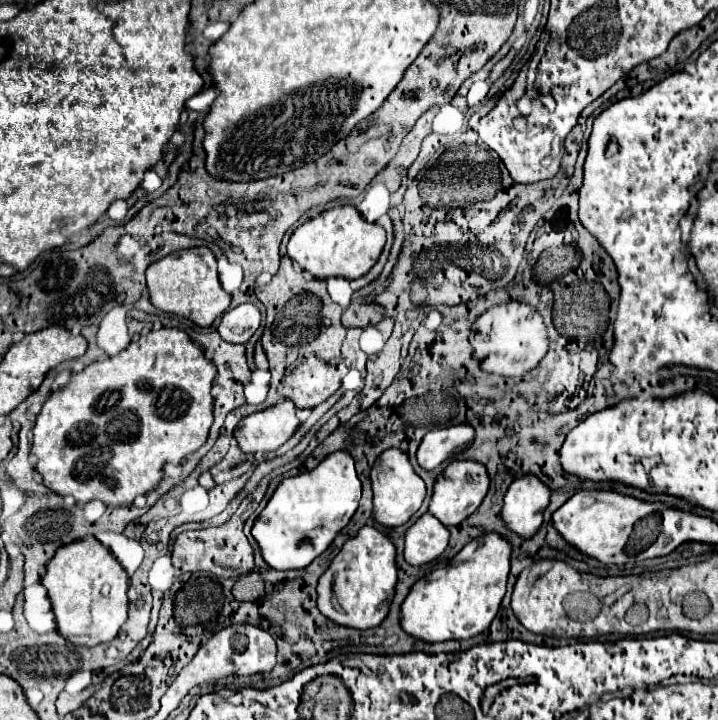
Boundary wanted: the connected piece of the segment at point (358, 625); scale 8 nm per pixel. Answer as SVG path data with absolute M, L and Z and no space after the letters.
M365 525L341 547L339 555L321 575L317 585L317 609L337 625L351 629L371 629L385 619L395 593L395 583L397 567L393 543L375 527Z

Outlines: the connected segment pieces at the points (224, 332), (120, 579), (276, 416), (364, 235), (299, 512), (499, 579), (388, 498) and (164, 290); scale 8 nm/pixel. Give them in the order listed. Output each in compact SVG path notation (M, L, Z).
M253 303L229 309L217 327L219 335L231 343L247 343L261 325L261 313Z
M85 537L59 547L47 565L41 583L49 593L59 633L73 645L95 647L107 643L119 633L127 619L129 575L111 551L95 537Z
M283 401L265 411L243 417L235 429L235 439L243 453L277 451L297 431L297 407L293 401Z
M333 207L317 217L309 219L295 229L287 243L287 253L297 261L305 271L313 273L319 279L327 277L345 277L359 279L363 277L379 259L385 247L385 229L377 223L369 223L359 215L357 207Z
M349 451L327 455L313 471L283 479L253 525L253 537L273 569L303 569L319 557L349 523L361 499L361 481Z
M497 533L467 543L447 569L435 569L411 587L401 603L401 629L425 643L461 641L483 633L495 619L505 595L509 555L509 543Z
M387 449L379 455L371 469L371 483L373 483L373 519L383 527L405 525L421 507L425 497L423 479L413 471L409 457L399 449Z
M205 247L179 251L175 255L163 257L161 261L155 261L147 269L147 289L151 295L151 303L157 309L187 317L199 327L209 327L231 305L231 295L225 293L219 283L217 259Z

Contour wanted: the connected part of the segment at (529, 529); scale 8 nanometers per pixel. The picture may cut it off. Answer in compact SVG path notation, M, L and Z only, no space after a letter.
M515 479L515 483L511 483L505 493L501 519L513 535L523 541L531 539L543 523L543 509L547 507L547 503L549 491L547 487L543 487L541 479Z

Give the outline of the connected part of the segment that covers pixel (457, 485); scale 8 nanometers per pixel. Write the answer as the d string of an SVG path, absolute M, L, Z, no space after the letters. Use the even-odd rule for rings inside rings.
M453 461L437 477L437 483L433 487L433 497L431 497L431 503L429 503L429 513L433 517L437 517L445 527L457 527L479 507L487 489L489 489L489 479L487 479L487 471L481 463Z

